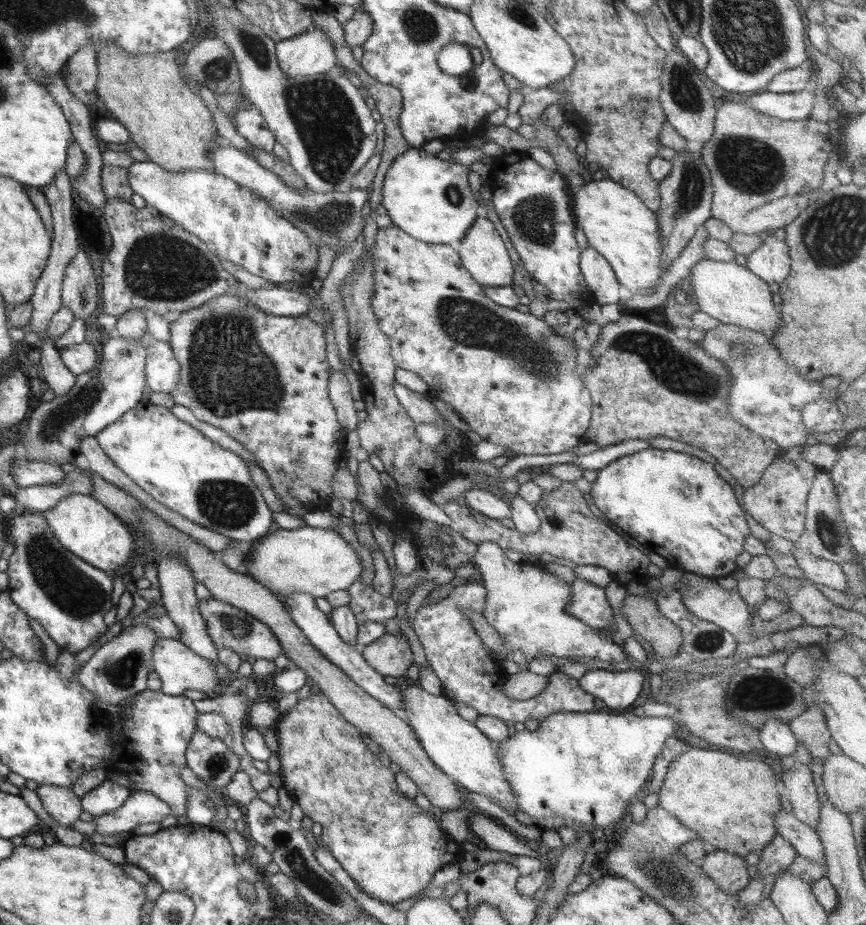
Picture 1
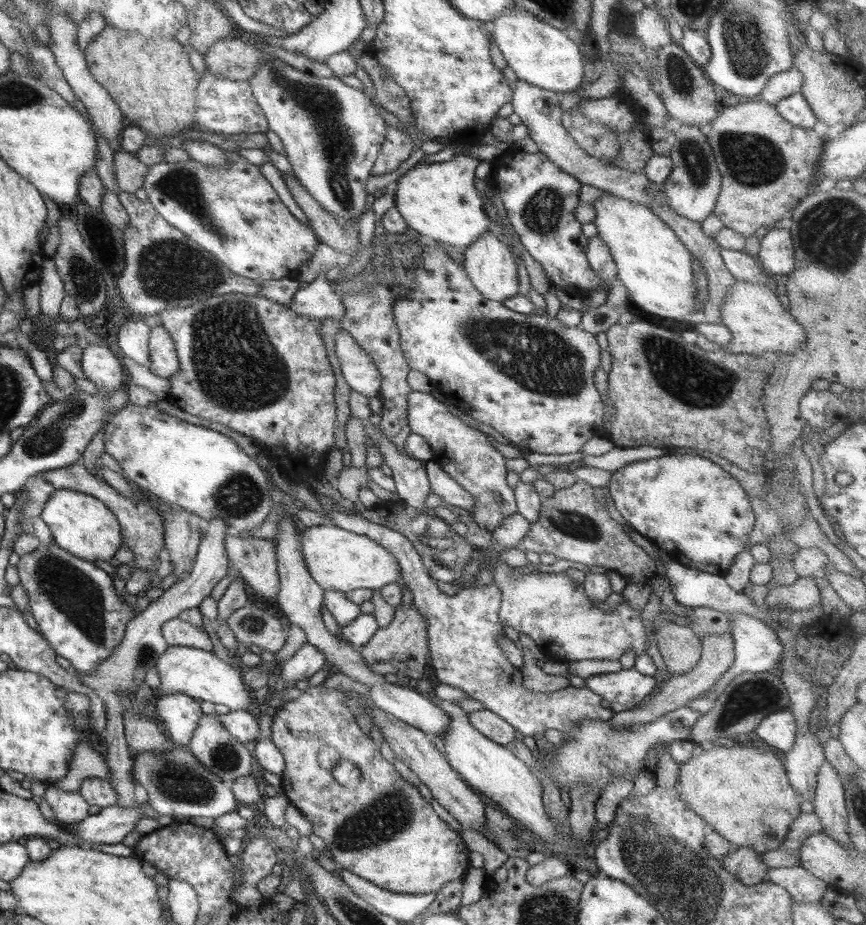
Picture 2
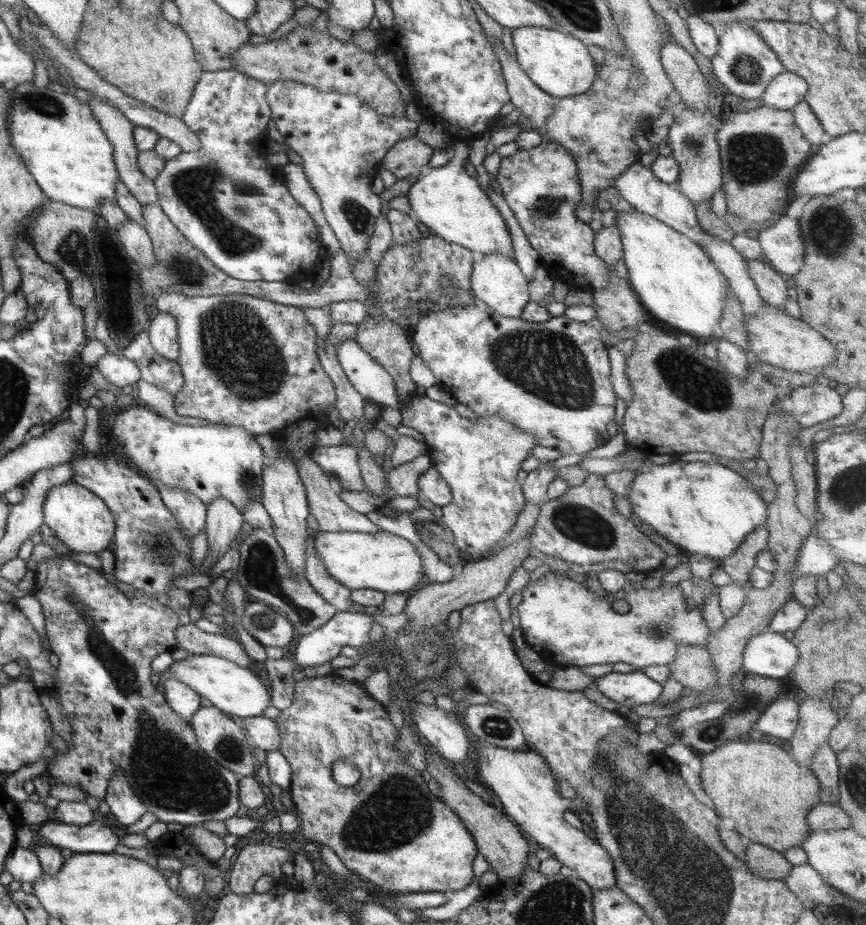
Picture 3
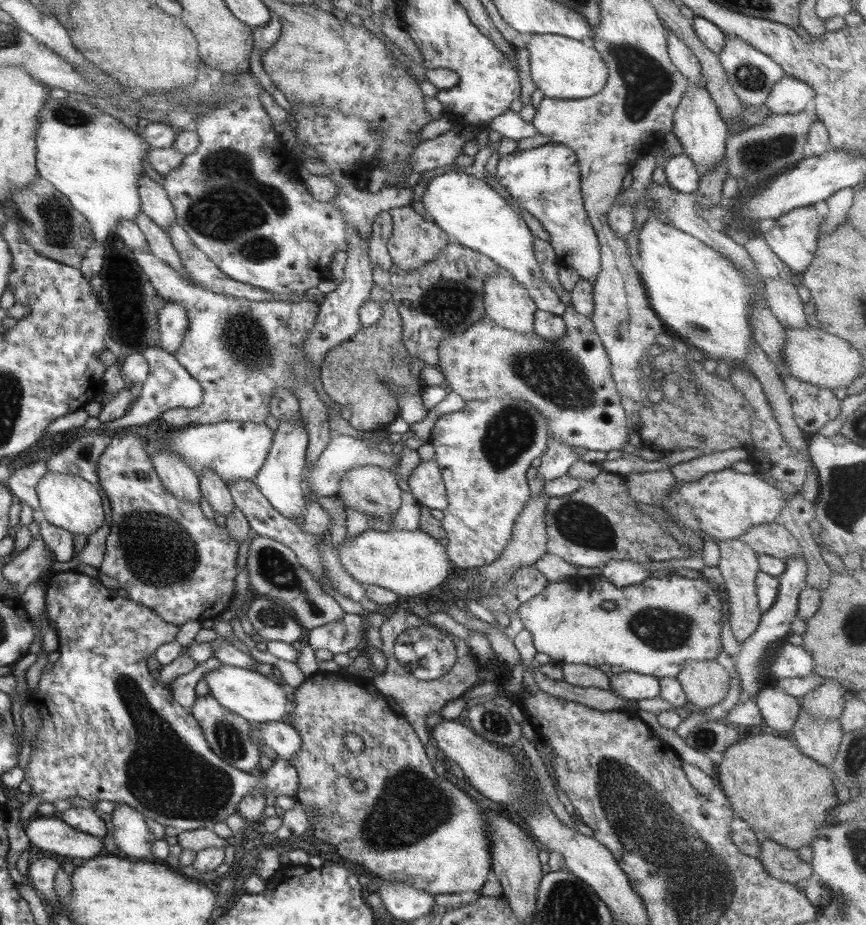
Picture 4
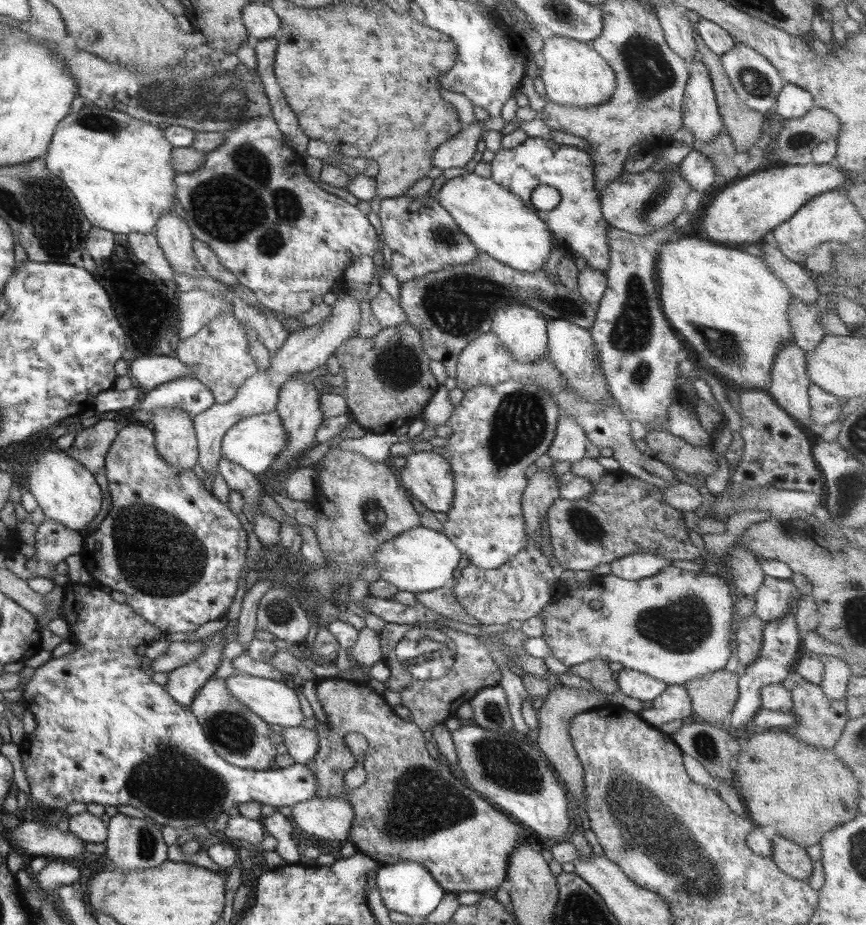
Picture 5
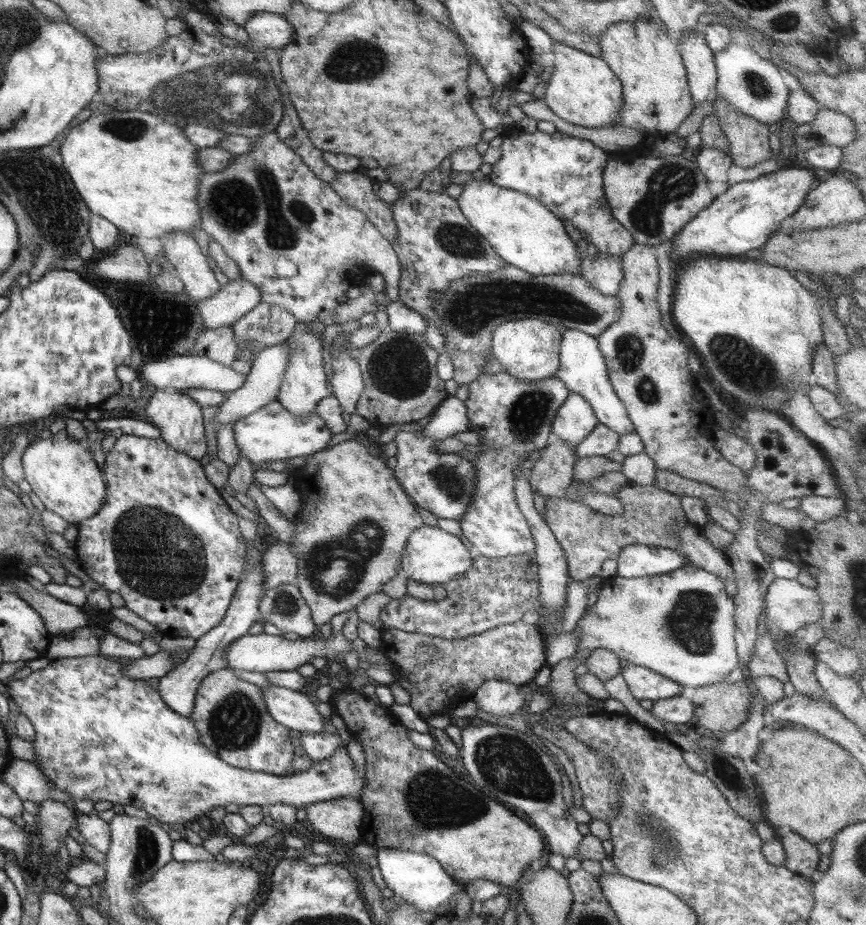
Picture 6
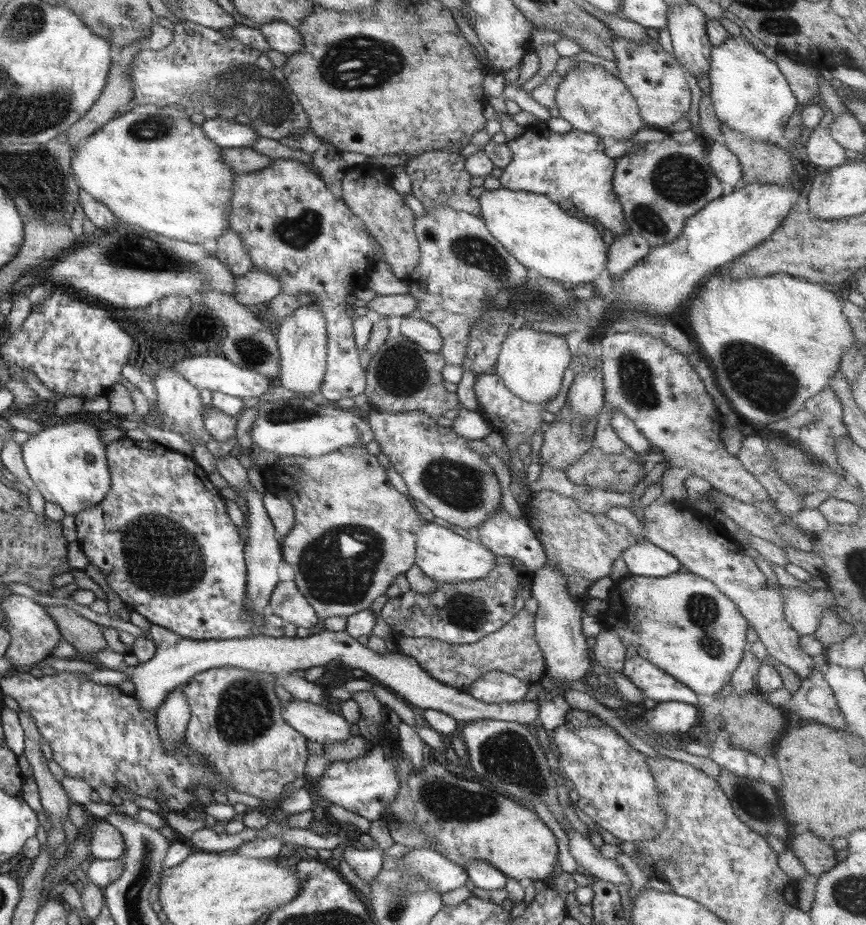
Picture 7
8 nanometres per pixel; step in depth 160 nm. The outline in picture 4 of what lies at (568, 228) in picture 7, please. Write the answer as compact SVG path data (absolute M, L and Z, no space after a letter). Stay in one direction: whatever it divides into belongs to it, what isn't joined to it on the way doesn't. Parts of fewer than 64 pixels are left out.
M460 172L440 174L440 176L436 176L428 182L428 186L422 194L422 204L430 220L434 221L443 232L446 232L446 235L452 238L453 242L486 255L510 274L513 274L517 281L529 290L529 296L534 300L538 310L550 312L550 314L557 316L564 315L567 308L566 304L561 302L558 294L552 289L542 273L536 257L534 257L534 235L524 219L514 212L508 202L490 184Z

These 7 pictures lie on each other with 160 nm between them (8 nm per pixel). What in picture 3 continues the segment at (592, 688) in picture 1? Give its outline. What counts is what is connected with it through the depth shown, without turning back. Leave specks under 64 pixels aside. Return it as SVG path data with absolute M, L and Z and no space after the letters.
M641 671L628 674L612 672L595 680L594 686L603 696L620 705L618 713L628 721L637 719L632 707L638 704L651 704L663 691L663 685L650 679Z

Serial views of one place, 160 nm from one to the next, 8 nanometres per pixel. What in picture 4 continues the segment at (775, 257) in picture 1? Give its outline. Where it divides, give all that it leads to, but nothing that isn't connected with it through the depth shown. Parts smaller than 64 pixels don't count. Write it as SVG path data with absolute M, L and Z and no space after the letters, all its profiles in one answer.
M814 205L796 208L784 216L778 217L770 232L758 235L764 238L770 251L774 252L786 266L790 267L792 272L801 274L810 266L815 257L815 251L818 248L818 236L823 231L825 218L826 216L821 216L816 212Z

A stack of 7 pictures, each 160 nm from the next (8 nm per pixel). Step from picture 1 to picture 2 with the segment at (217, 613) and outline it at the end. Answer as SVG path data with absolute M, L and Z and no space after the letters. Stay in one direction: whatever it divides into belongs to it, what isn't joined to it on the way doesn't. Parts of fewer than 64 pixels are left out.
M250 602L226 618L236 641L258 652L278 652L287 640L287 623L281 615L266 612L264 605Z

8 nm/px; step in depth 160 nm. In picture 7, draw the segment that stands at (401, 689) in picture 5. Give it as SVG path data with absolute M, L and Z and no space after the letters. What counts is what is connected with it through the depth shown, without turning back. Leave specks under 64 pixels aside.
M522 609L502 628L474 644L447 644L432 638L402 637L396 634L394 638L399 653L414 658L430 677L457 690L465 690L482 675L493 671L504 672L531 686L540 683L546 672L545 660L535 640L533 614Z

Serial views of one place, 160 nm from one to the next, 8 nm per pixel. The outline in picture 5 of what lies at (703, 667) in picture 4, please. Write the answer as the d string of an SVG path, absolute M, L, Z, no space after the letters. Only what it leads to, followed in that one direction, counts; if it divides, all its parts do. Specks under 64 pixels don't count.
M726 669L690 680L683 686L690 696L693 716L701 722L725 725L738 699L739 673Z

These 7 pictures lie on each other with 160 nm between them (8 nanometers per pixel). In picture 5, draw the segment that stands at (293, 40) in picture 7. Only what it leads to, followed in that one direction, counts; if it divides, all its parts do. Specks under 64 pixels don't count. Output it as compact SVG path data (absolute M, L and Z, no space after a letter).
M254 1L242 9L242 24L247 28L251 41L277 38L281 32L280 17L266 3Z

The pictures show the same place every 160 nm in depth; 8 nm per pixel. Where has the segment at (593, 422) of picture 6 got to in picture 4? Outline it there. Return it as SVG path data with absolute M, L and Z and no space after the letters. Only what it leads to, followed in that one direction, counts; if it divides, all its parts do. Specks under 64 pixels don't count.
M550 440L545 453L541 456L541 465L537 468L537 477L546 482L564 476L570 466L580 457L574 452L574 447Z

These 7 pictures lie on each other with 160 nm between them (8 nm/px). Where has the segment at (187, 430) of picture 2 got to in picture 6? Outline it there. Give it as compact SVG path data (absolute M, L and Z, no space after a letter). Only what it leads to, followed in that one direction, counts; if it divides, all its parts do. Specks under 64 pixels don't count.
M277 400L258 412L237 420L233 424L233 431L241 456L261 468L265 467L269 460L287 460L322 452L333 435L316 411L308 416L293 416Z

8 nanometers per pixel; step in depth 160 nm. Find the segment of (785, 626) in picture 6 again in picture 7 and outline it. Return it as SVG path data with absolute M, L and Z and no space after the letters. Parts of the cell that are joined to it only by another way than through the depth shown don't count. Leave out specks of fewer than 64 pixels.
M781 586L781 593L784 618L800 636L815 633L823 612L828 608L836 609L833 594L829 589L807 591Z

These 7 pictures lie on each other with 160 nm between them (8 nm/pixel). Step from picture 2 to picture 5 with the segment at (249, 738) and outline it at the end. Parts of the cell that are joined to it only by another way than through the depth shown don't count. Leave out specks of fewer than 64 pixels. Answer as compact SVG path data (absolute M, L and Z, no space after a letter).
M294 727L282 732L285 750L295 763L307 764L318 752L318 737L314 729Z

